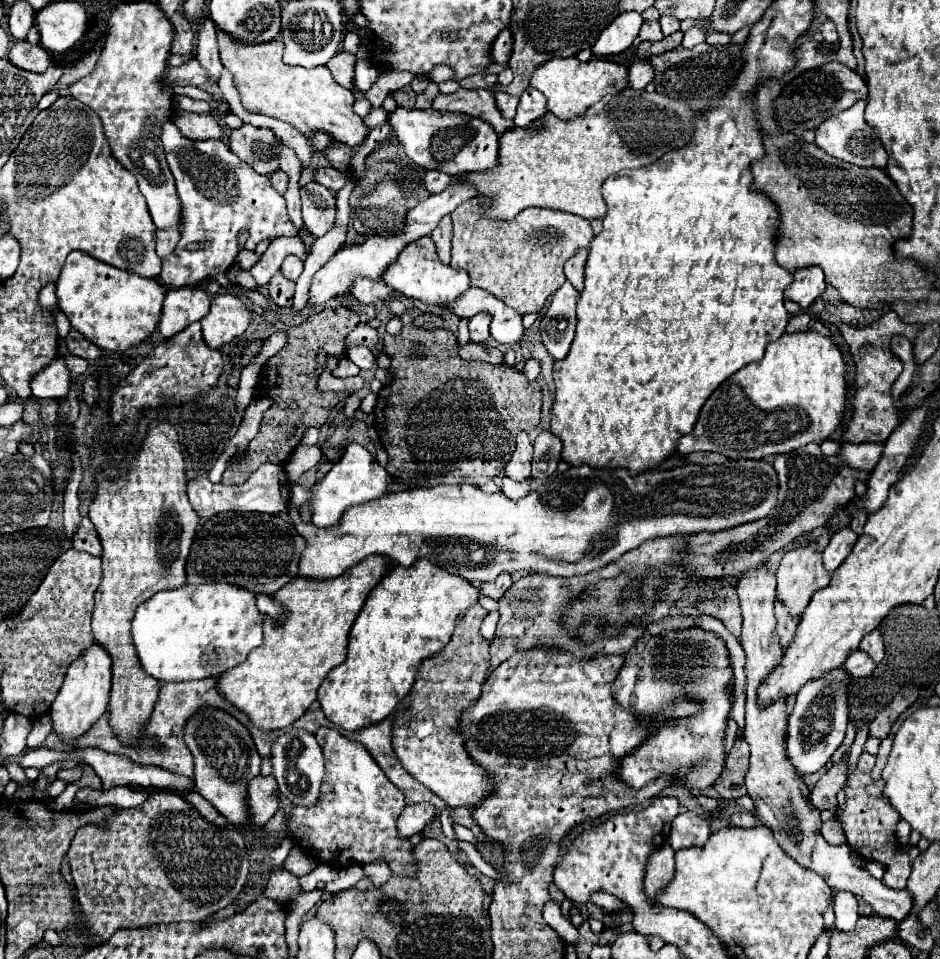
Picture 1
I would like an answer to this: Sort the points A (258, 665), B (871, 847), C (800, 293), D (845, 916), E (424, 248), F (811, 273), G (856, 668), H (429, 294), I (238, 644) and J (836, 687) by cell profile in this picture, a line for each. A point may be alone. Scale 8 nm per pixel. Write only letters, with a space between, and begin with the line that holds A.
A
B
C F
D
E H
G
I
J

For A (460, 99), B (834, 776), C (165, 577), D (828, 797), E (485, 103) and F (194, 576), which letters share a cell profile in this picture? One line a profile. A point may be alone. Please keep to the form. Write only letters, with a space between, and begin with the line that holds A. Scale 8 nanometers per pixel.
A E
B D
C
F

